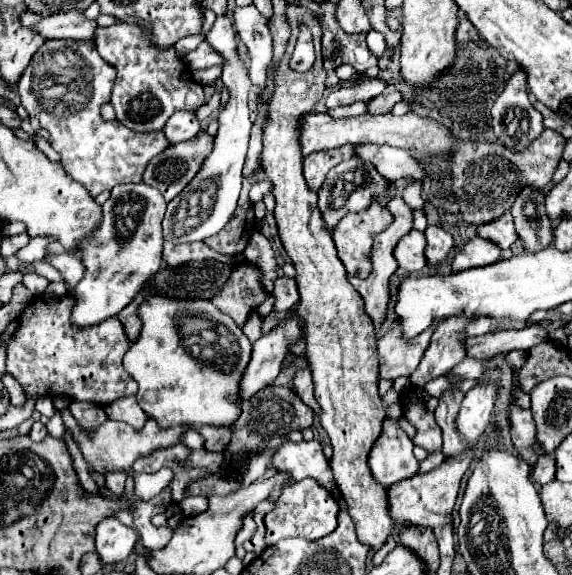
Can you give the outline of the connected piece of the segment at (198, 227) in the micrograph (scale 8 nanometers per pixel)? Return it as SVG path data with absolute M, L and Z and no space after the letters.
M218 16L212 28L204 34L204 40L224 58L222 64L222 82L230 92L230 98L224 106L224 110L218 116L220 128L214 140L212 154L204 160L200 172L196 174L196 180L192 180L170 204L164 216L164 240L180 244L180 242L194 242L204 240L208 236L218 234L226 222L232 218L236 210L236 202L240 196L242 186L242 168L246 160L248 140L250 140L250 112L248 112L248 92L250 92L250 78L244 60L238 54L236 46L236 30L228 16Z

